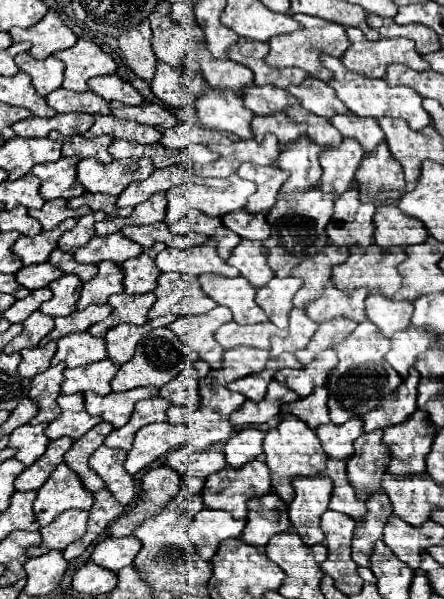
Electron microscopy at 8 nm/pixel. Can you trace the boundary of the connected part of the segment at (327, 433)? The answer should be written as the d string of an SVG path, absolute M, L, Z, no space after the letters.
M351 418L343 426L327 424L317 428L317 436L323 444L323 450L331 460L347 460L353 456L353 440L363 434L363 422Z

